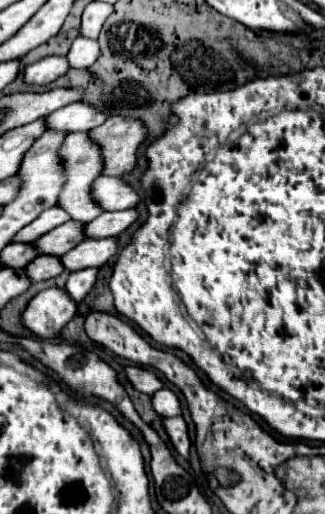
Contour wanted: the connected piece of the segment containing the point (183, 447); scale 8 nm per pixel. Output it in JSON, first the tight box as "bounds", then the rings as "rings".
{"bounds":[164,417,192,457],"rings":[[[176,417],[176,419],[164,419],[164,427],[176,447],[176,451],[182,457],[190,457],[190,449],[192,449],[192,439],[188,435],[188,425],[184,421],[184,417]]]}

